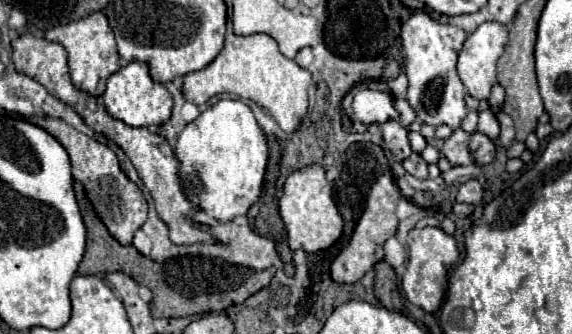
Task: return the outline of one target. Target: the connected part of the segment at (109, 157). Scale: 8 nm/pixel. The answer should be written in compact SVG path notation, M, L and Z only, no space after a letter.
M32 116L30 122L44 128L46 132L50 132L66 148L70 162L72 162L72 176L84 184L86 196L92 202L96 214L100 216L104 226L110 230L110 234L120 244L130 244L134 238L134 232L148 218L148 204L146 204L146 198L142 196L140 188L120 170L116 154L106 144L100 144L98 140L88 138L82 132L76 132L64 120L50 118L50 116Z

